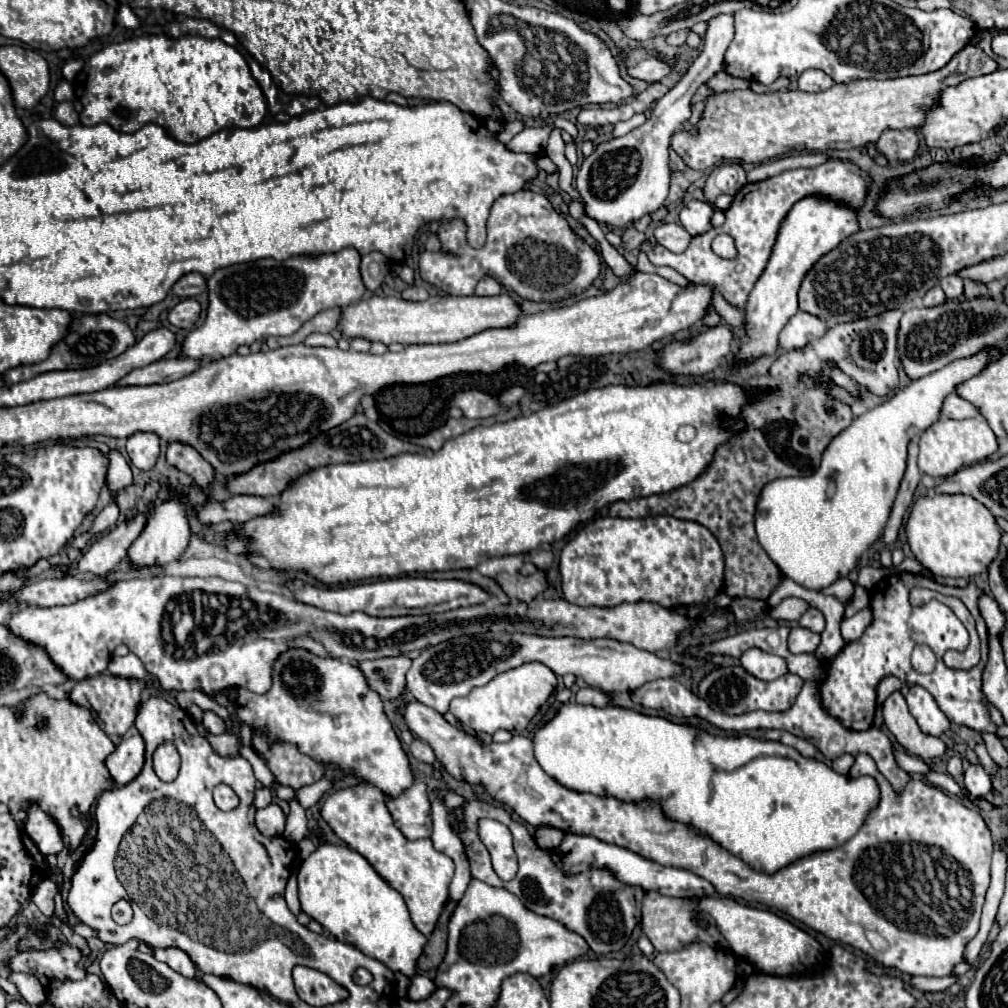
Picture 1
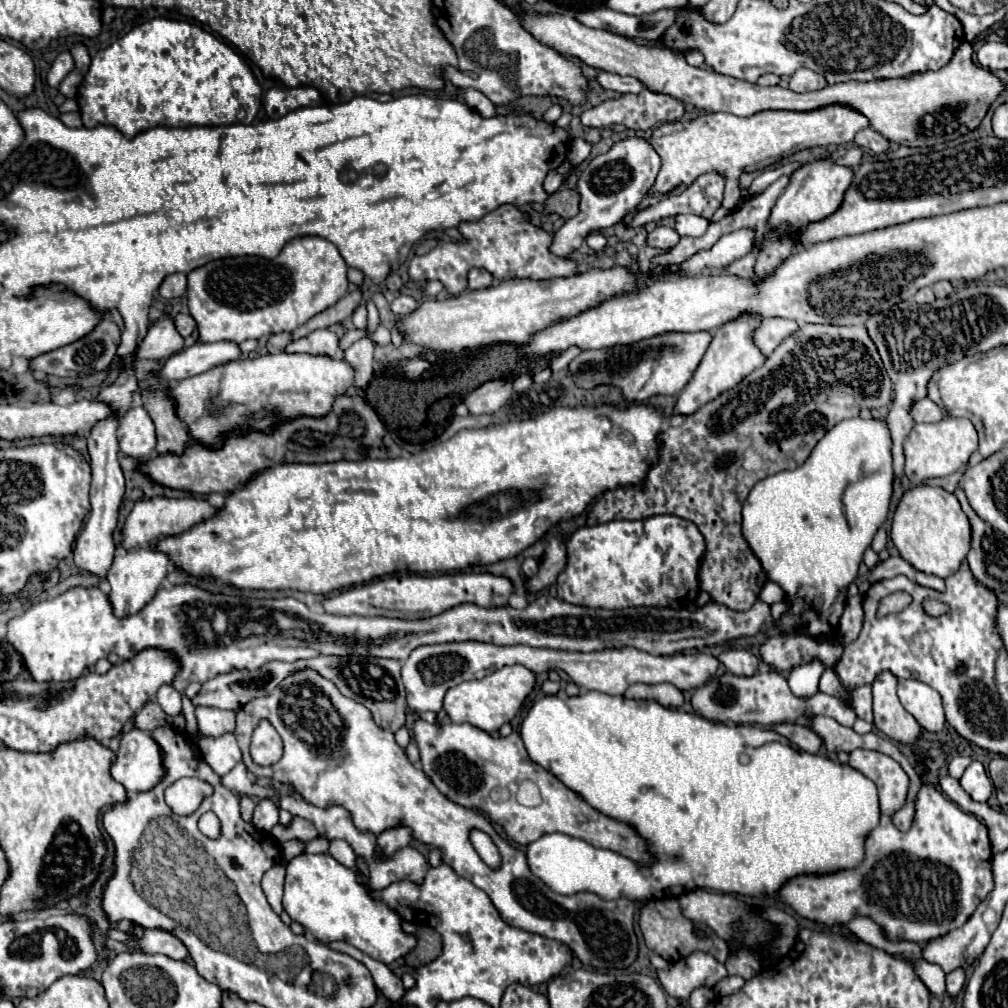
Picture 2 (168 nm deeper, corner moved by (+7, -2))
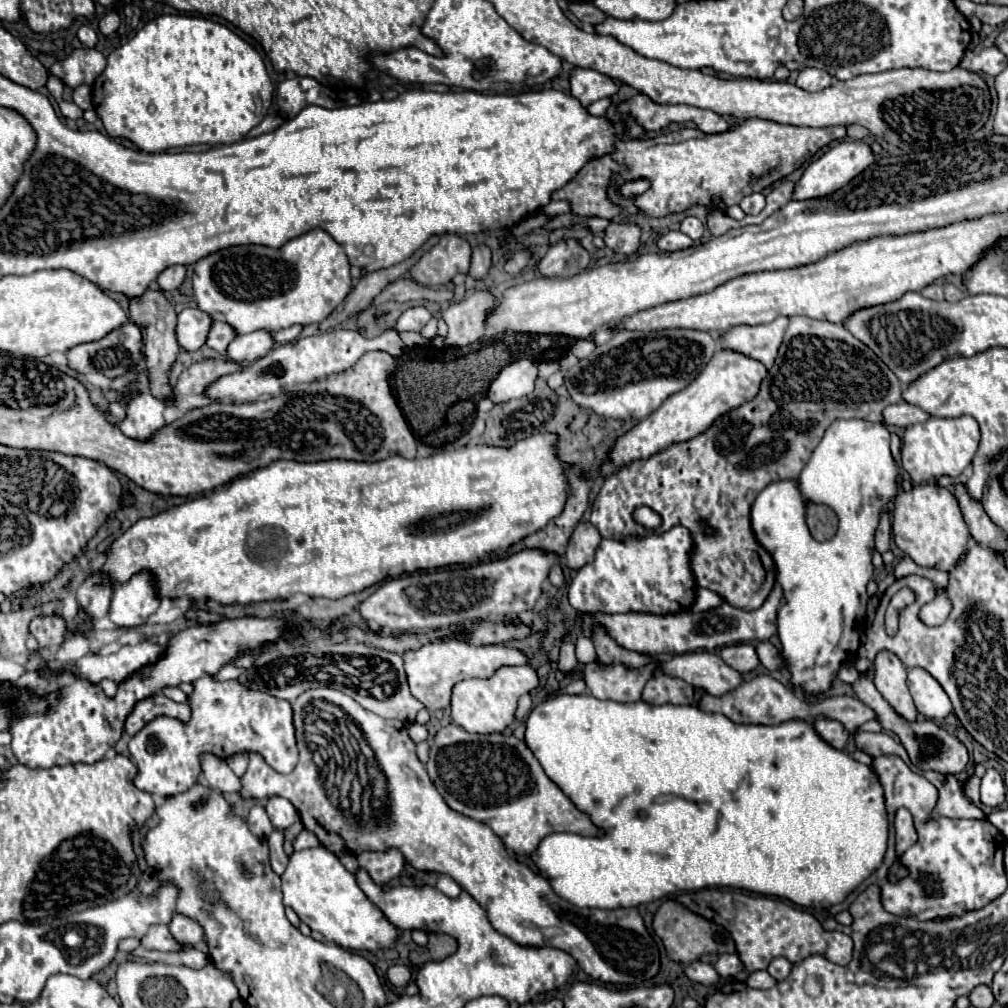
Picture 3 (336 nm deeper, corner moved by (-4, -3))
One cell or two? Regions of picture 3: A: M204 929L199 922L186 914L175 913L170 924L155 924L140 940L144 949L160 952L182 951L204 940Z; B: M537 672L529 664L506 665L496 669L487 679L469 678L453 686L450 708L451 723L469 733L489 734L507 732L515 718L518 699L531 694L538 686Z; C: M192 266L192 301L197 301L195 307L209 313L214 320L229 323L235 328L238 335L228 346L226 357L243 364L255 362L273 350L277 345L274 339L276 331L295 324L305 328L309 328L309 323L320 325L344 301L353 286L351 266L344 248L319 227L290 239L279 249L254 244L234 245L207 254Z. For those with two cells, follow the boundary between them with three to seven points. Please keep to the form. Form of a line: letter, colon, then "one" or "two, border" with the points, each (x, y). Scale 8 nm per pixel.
A: two, border (168, 924), (169, 931), (185, 946)
B: one
C: two, border (238, 334), (250, 332), (258, 328), (266, 329), (273, 334)

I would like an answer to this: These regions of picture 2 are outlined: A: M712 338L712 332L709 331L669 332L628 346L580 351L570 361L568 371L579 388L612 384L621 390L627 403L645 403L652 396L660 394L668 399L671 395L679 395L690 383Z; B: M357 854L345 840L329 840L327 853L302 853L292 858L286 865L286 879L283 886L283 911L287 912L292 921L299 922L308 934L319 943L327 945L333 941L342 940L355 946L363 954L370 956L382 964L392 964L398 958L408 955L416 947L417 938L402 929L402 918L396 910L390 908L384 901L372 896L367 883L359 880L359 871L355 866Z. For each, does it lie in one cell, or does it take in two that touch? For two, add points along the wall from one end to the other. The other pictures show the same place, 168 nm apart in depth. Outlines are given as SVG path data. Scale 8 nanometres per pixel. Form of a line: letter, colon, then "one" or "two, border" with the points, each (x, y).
A: one
B: two, border (327, 853), (341, 863), (356, 869)

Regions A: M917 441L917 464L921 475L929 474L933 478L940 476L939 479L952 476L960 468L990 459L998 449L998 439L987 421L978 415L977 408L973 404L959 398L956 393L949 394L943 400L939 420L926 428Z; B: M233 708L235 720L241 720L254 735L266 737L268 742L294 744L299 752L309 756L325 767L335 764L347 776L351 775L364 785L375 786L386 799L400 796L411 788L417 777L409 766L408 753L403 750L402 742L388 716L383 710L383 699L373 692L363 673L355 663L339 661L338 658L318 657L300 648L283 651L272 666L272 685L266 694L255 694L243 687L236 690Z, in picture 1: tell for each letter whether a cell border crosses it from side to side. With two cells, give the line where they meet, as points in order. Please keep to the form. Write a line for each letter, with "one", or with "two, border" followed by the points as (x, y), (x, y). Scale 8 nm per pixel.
A: two, border (977, 416), (964, 417), (962, 419), (940, 417)
B: one

